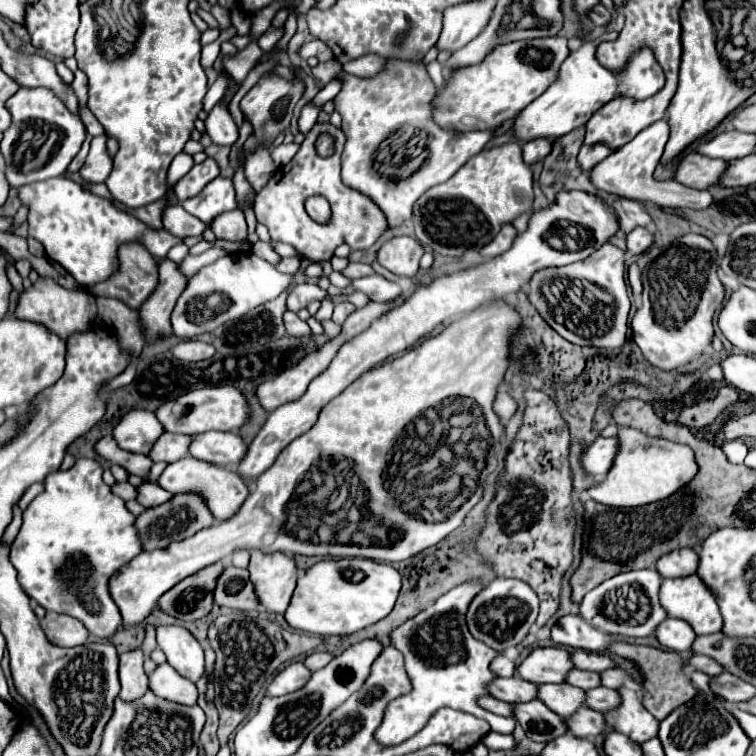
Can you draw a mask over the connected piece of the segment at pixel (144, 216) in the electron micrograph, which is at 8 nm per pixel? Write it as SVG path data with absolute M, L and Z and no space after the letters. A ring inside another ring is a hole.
M156 200L152 204L152 210L150 208L138 208L138 210L128 210L128 212L132 212L138 220L146 222L152 228L162 228L162 212L164 212L164 208L166 208L166 200Z

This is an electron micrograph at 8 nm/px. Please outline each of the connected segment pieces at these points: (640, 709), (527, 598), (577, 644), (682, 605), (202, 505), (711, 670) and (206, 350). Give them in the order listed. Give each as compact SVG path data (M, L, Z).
M630 688L618 690L622 696L622 704L618 704L616 710L604 712L606 726L626 734L630 740L642 744L658 734L658 720L642 706L638 694Z
M496 578L486 588L482 588L478 596L474 596L466 612L466 622L476 640L502 652L510 646L520 644L526 638L536 616L538 616L538 596L528 584L514 578Z
M562 616L552 626L552 640L558 646L576 648L576 650L594 650L594 652L606 652L606 648L616 640L610 634L604 634L596 628L590 628L584 620L578 616Z
M696 574L662 580L658 598L670 618L688 622L698 636L720 632L722 616L718 604Z
M174 494L172 500L166 504L160 504L158 508L146 508L142 514L136 516L136 530L138 538L142 540L142 550L150 552L154 548L166 548L170 542L178 542L182 538L194 536L198 530L208 528L214 524L214 516L210 516L210 510L206 508L206 502L198 494Z
M700 654L690 656L690 658L684 662L684 666L692 666L692 668L696 668L696 670L702 670L702 672L708 674L708 676L714 676L714 674L718 674L718 672L724 672L716 662L712 662L708 656L700 656Z
M186 340L180 342L178 346L174 346L172 354L174 358L182 360L182 362L200 362L200 360L208 360L214 356L214 346L208 342L200 342L200 340Z

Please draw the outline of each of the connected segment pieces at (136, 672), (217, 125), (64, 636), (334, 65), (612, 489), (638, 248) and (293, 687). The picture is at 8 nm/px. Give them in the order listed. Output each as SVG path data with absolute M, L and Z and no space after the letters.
M142 650L120 654L120 666L118 666L120 684L122 684L120 700L134 702L148 692L148 678L142 668L142 662L144 662Z
M222 100L210 110L206 118L206 134L222 146L234 146L238 140L238 126L228 110L228 104L222 104Z
M46 612L40 626L48 640L56 646L80 646L88 640L88 630L76 618L56 612Z
M335 59L321 63L312 68L312 73L323 87L342 70L342 65Z
M620 426L618 428L618 456L614 458L610 472L606 474L606 478L600 484L596 484L594 488L588 488L586 492L594 502L600 502L600 504L614 506L614 508L634 508L634 506L644 506L644 504L668 498L678 488L688 484L696 476L696 472L698 472L698 464L694 460L694 452L688 446L676 444L670 440L662 440L662 438L650 438L640 430Z
M634 228L628 236L626 236L626 248L632 256L646 252L654 242L654 236L646 230L646 228Z
M292 662L288 664L268 686L268 696L284 696L290 692L296 692L310 680L312 672L304 666L304 662Z

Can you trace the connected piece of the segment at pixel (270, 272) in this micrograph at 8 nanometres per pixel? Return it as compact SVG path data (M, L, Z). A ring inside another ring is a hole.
M236 252L216 260L214 264L202 268L188 280L186 290L180 294L174 310L172 310L172 328L180 338L194 338L198 334L210 332L222 326L228 320L240 318L262 306L282 292L286 292L292 284L292 274L278 272L272 264L262 260L252 252Z

